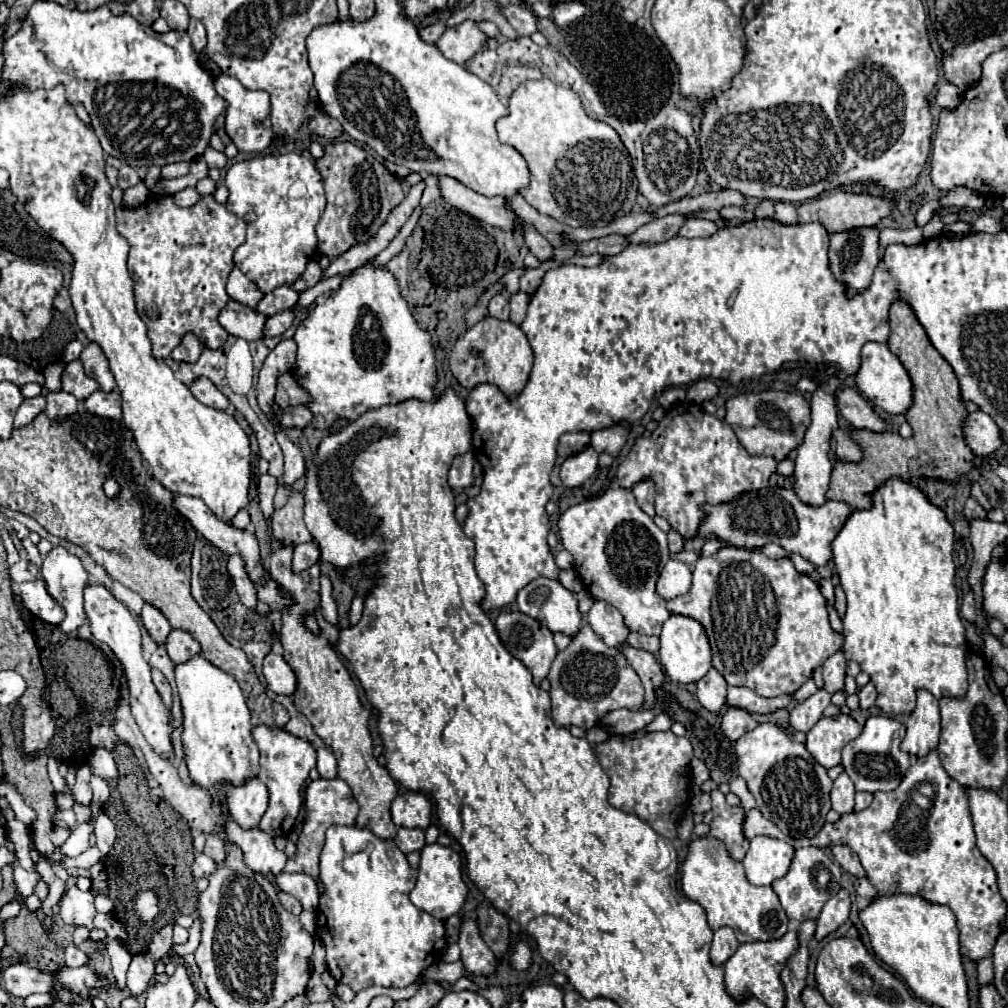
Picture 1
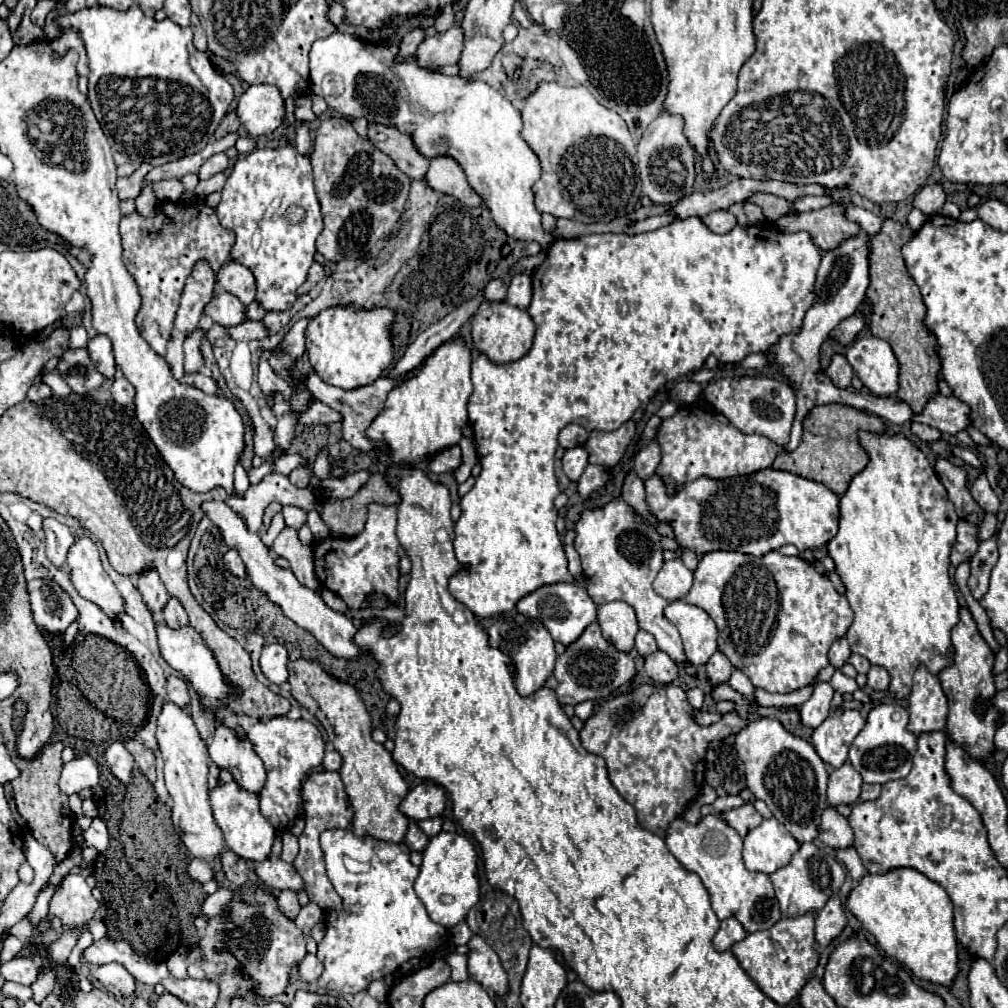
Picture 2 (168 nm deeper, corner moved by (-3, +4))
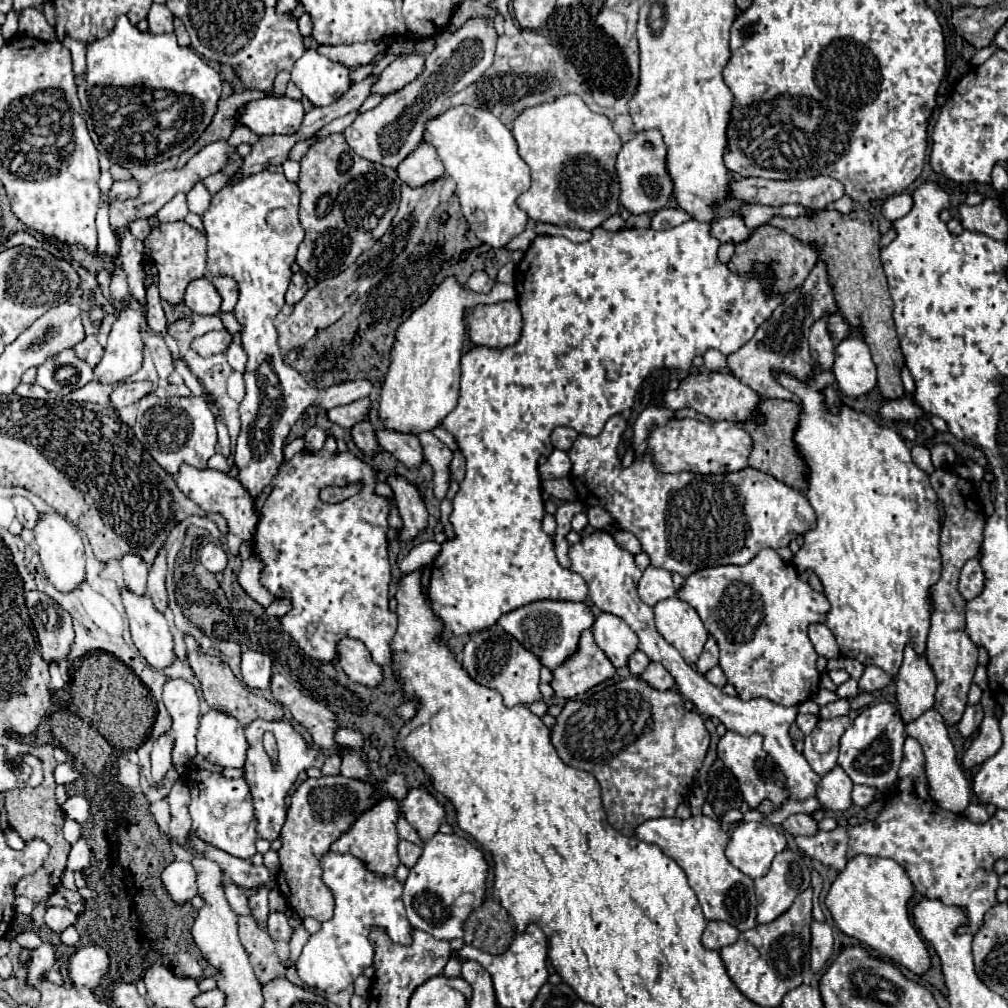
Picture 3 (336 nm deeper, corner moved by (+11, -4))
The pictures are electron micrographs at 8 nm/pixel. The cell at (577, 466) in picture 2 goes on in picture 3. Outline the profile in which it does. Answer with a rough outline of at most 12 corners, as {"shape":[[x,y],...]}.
{"shape":[[555,449],[539,467],[541,479],[559,479],[571,473],[565,451]]}

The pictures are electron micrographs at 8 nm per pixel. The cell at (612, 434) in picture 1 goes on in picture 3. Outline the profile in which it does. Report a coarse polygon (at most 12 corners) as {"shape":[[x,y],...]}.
{"shape":[[613,415],[569,449],[653,567],[745,565],[815,527],[803,493],[745,467],[619,461]]}

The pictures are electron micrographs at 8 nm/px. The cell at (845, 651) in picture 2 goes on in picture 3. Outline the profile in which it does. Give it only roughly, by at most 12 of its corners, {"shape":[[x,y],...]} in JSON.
{"shape":[[823,623],[809,625],[815,651],[827,659],[839,657],[837,641]]}

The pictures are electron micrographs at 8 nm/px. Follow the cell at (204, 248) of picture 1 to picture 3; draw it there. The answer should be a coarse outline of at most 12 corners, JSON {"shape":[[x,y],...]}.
{"shape":[[121,261],[109,293],[127,305],[107,337],[95,379],[115,385],[139,371],[145,315]]}

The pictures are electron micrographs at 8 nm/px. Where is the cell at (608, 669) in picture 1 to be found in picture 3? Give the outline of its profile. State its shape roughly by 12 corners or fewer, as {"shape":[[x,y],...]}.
{"shape":[[591,629],[579,651],[553,671],[557,697],[577,695],[615,675]]}

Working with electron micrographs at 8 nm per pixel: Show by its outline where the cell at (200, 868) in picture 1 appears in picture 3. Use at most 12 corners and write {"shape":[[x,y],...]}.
{"shape":[[173,861],[161,881],[177,905],[199,893],[189,861]]}

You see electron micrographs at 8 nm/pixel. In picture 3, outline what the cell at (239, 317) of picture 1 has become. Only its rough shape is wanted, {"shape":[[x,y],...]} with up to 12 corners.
{"shape":[[209,277],[193,279],[185,305],[199,315],[215,315],[221,295]]}

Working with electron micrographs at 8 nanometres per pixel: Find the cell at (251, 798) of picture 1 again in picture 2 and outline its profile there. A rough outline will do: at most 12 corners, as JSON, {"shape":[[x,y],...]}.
{"shape":[[219,725],[209,757],[245,791],[259,793],[265,767],[249,739]]}

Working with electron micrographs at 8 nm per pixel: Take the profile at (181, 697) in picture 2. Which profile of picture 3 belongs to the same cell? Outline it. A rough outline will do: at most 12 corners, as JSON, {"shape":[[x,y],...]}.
{"shape":[[171,679],[163,701],[173,719],[173,763],[197,755],[197,691]]}

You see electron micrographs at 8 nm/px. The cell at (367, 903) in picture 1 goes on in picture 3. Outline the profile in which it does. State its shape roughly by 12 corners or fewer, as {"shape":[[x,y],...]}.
{"shape":[[345,853],[321,857],[335,915],[309,937],[299,977],[337,993],[373,965],[383,927],[401,945],[411,923],[395,877]]}

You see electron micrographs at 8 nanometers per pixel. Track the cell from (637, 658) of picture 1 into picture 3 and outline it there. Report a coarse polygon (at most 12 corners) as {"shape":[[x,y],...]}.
{"shape":[[649,663],[641,675],[651,687],[675,687],[673,675],[661,663]]}

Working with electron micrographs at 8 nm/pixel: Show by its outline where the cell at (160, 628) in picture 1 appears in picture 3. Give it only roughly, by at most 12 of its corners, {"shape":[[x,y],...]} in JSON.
{"shape":[[125,555],[121,567],[127,589],[145,593],[149,565],[139,555]]}

